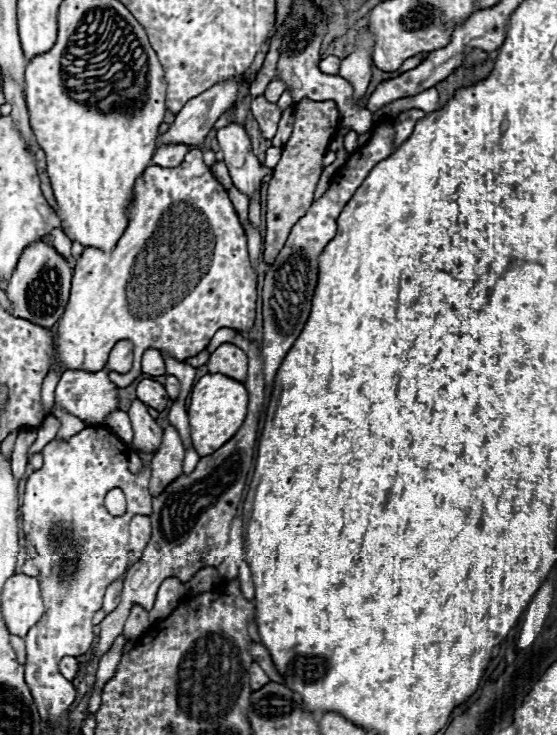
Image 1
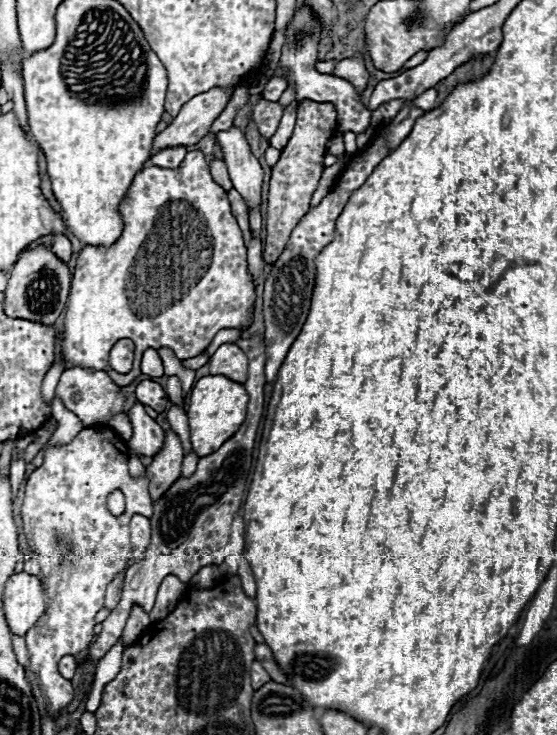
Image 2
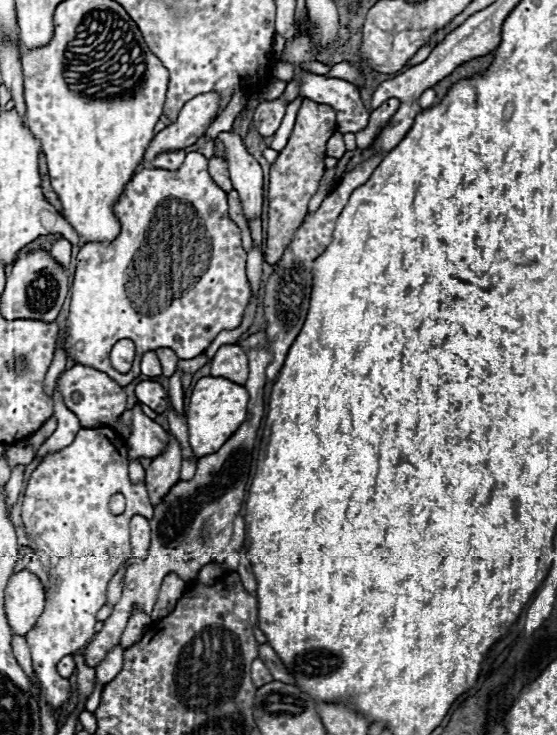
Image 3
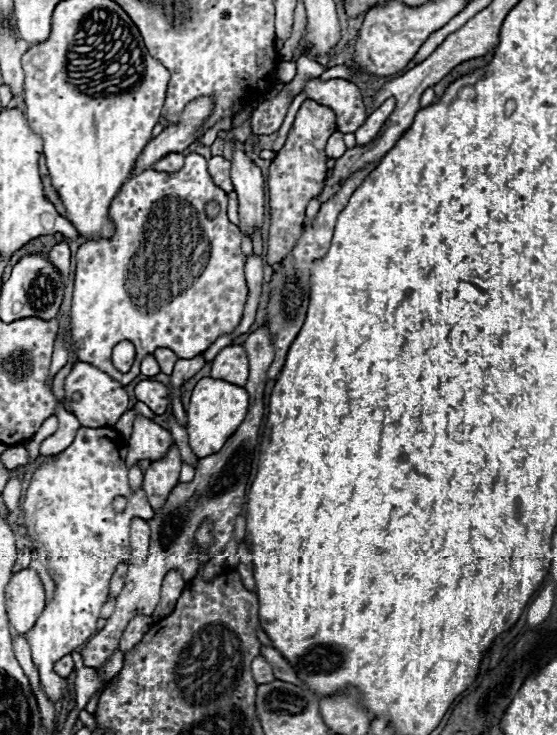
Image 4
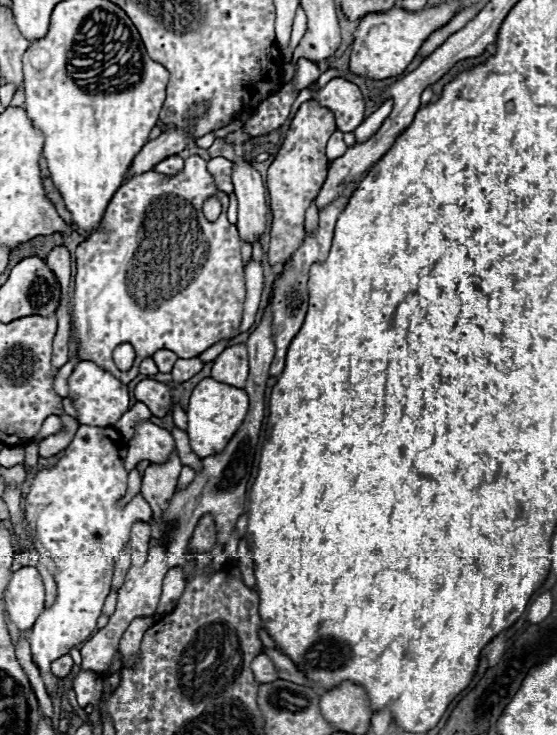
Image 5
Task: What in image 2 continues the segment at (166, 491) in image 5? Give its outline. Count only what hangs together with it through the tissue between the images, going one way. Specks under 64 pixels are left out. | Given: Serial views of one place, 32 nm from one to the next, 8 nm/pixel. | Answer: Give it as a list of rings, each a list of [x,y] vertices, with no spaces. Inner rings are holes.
[[[166,430],[164,446],[148,466],[152,500],[158,500],[158,496],[162,496],[162,492],[166,492],[166,488],[170,488],[170,484],[174,484],[174,480],[180,478],[182,458],[184,458],[184,452],[178,436],[174,434],[174,430]]]

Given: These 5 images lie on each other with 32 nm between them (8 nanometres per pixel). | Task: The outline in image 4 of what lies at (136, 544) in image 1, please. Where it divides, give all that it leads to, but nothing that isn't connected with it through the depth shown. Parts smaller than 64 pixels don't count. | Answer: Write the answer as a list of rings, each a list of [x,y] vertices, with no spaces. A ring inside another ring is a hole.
[[[142,518],[132,520],[132,534],[130,534],[130,562],[140,564],[146,560],[150,548],[150,526]]]

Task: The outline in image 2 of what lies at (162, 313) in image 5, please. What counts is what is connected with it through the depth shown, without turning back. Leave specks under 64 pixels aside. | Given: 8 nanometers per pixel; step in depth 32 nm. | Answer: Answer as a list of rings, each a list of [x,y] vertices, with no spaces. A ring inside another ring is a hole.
[[[210,135],[198,144],[187,146],[187,151],[184,162],[178,168],[170,170],[146,166],[134,178],[128,198],[120,206],[124,232],[114,248],[82,248],[72,276],[64,324],[60,328],[60,356],[66,368],[80,366],[90,370],[106,370],[118,386],[128,386],[134,378],[140,376],[140,358],[142,352],[148,348],[170,348],[178,360],[188,360],[202,354],[214,334],[222,328],[248,328],[251,324],[242,333],[243,339],[264,333],[264,285],[258,285],[254,290],[254,280],[248,274],[242,230],[232,216],[226,190],[214,182],[202,154],[203,151],[207,151],[205,154],[216,154],[220,151],[220,146],[216,138]],[[122,338],[134,340],[136,346],[134,366],[128,374],[118,374],[108,368],[110,348]]]

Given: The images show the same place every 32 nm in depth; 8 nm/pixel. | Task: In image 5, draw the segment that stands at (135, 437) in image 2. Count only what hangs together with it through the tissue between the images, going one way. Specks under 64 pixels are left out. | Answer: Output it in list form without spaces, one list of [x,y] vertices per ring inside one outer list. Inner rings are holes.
[[[144,420],[136,424],[136,432],[128,446],[126,468],[132,470],[140,460],[150,462],[166,462],[168,456],[174,452],[174,438],[168,430]]]

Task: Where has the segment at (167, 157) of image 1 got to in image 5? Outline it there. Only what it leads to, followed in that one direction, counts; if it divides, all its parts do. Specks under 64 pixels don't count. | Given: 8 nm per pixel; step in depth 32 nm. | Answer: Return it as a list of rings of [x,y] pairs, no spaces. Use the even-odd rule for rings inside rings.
[[[174,154],[174,156],[168,156],[168,158],[164,158],[162,162],[158,162],[156,166],[154,166],[154,170],[156,172],[162,172],[162,174],[178,174],[180,170],[184,168],[184,158],[180,158],[178,154]]]

